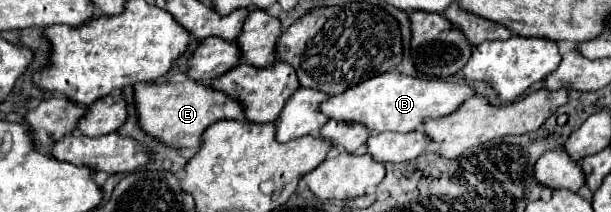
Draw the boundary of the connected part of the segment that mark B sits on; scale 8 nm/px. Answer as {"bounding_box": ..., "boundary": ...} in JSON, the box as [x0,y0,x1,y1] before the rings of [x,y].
{"bounding_box":[320,72,474,134],"boundary":[[[386,72],[376,78],[370,78],[362,82],[360,86],[354,86],[352,90],[346,90],[344,94],[330,96],[320,104],[320,112],[328,118],[342,120],[342,122],[358,122],[366,126],[372,134],[378,132],[412,132],[422,126],[426,118],[440,118],[446,114],[452,114],[460,102],[470,98],[474,90],[466,84],[452,84],[442,78],[412,78],[404,76],[400,72]]]}

